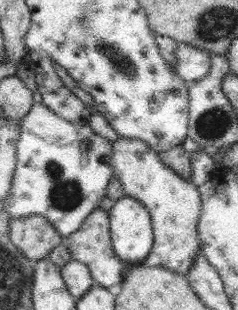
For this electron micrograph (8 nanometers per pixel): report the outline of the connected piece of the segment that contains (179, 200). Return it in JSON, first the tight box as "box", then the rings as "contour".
{"box":[109,137,202,276],"contour":[[[121,137],[111,143],[112,152],[109,157],[109,163],[113,166],[114,177],[120,181],[124,193],[132,197],[145,206],[149,212],[154,240],[152,251],[159,255],[159,266],[167,268],[175,273],[187,276],[191,264],[195,261],[198,251],[200,251],[200,239],[198,234],[198,223],[202,210],[199,190],[190,180],[183,179],[178,173],[175,173],[167,164],[163,163],[158,156],[158,152],[142,139],[129,139]]]}

